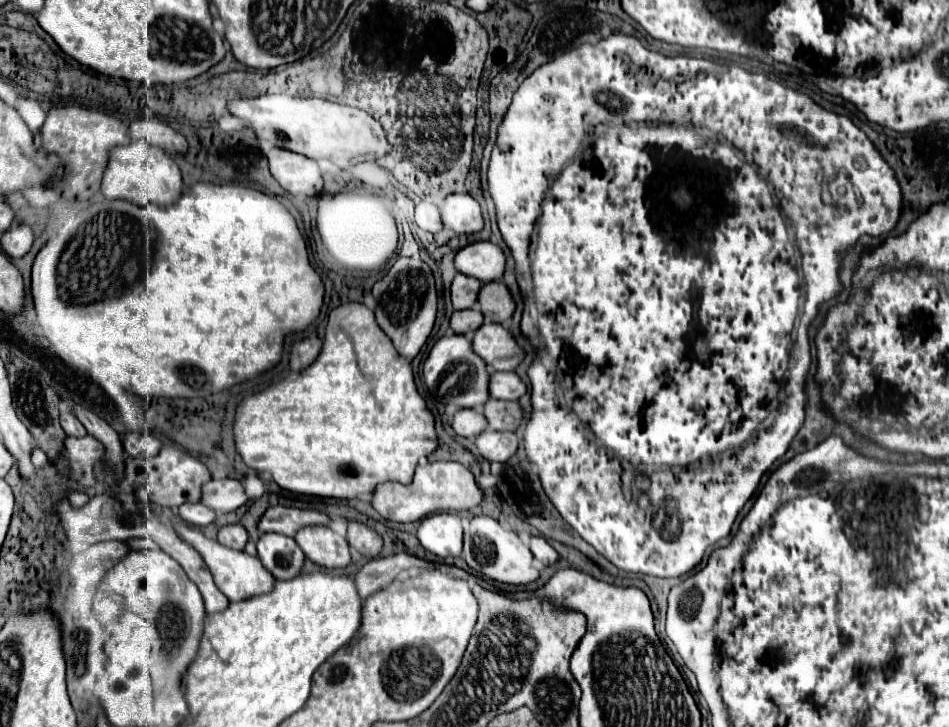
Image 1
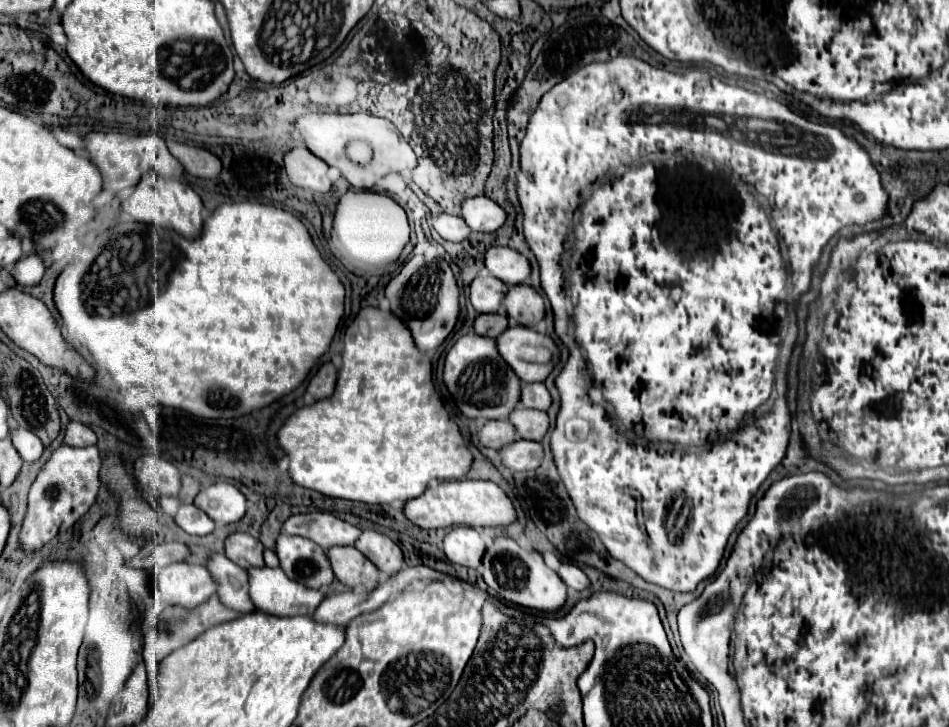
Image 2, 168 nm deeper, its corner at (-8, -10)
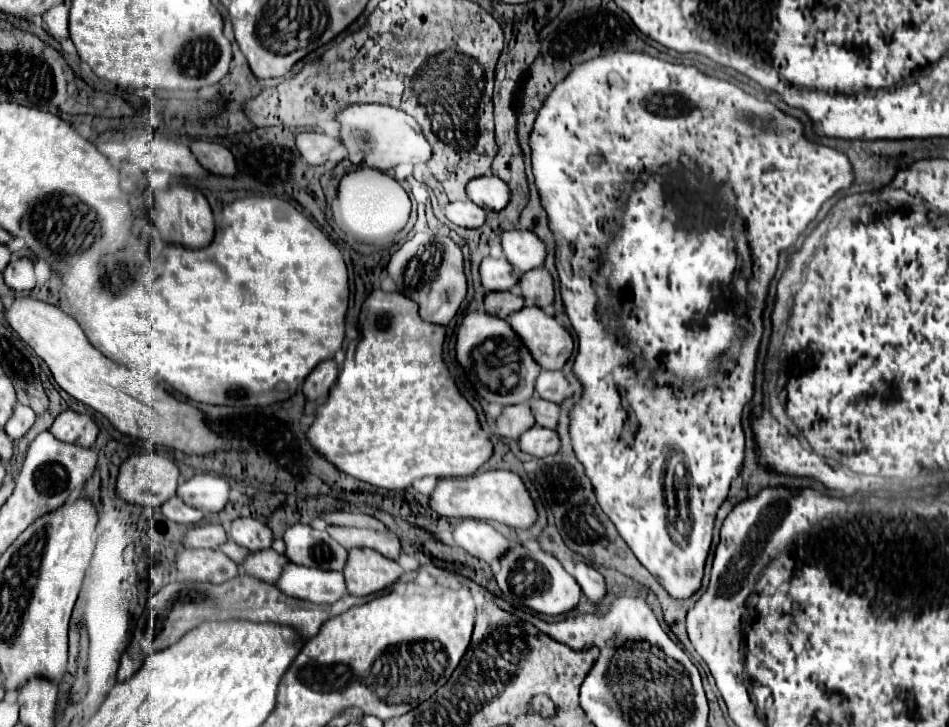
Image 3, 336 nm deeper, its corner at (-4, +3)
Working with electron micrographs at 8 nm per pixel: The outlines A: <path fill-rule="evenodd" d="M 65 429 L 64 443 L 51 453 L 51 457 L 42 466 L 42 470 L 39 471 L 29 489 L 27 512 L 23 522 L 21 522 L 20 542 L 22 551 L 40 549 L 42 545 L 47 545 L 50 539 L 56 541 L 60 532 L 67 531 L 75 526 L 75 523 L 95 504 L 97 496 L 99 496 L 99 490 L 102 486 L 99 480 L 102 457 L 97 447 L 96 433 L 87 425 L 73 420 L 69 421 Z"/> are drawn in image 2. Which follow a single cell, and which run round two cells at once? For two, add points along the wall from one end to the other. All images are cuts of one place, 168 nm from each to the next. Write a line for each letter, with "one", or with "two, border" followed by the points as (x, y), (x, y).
A: two, border (63, 444), (71, 446), (96, 445)

